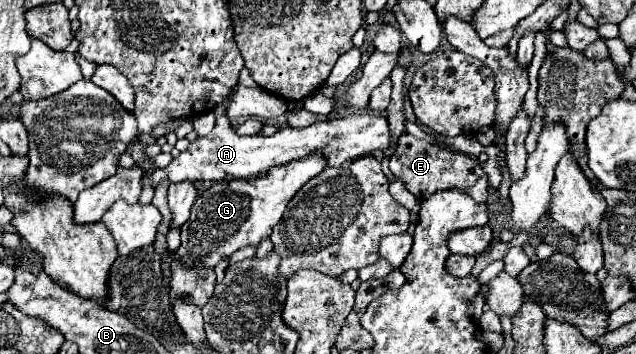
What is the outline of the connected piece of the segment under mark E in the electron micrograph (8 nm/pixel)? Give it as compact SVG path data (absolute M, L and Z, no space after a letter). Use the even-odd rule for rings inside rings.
M406 133L400 135L398 147L396 147L394 155L390 157L390 171L398 179L402 179L406 183L406 189L418 199L426 199L432 193L436 193L440 189L450 189L450 187L462 189L464 193L472 195L476 201L486 201L486 197L488 197L488 177L482 171L478 159L474 159L466 153L438 147L426 139L416 139Z

